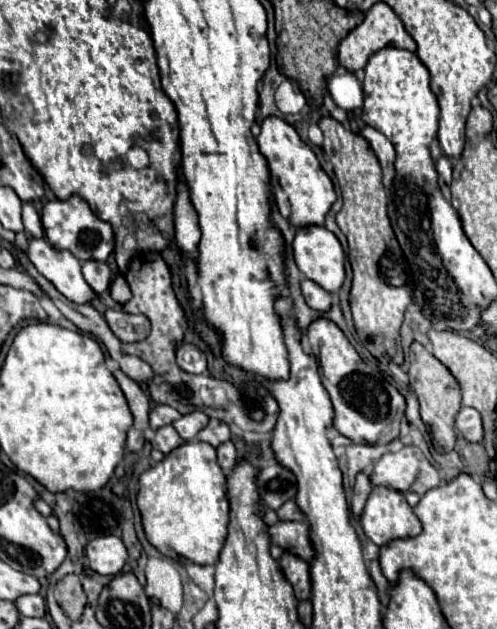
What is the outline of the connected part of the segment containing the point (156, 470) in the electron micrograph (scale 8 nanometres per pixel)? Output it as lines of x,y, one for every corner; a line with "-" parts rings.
191,440
175,450
171,450
159,464
147,468
139,476
137,506
143,520
143,530
147,540
163,554
173,560
193,562
193,564
215,564
219,550
223,548
227,526
229,526
229,498
227,498
227,478
217,464
217,454
211,444

